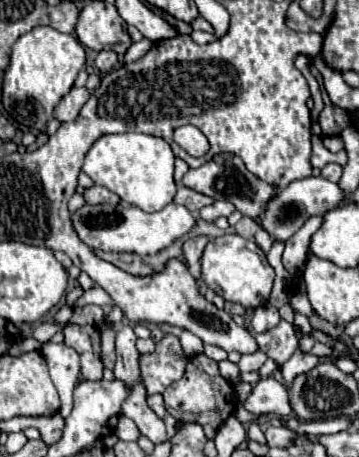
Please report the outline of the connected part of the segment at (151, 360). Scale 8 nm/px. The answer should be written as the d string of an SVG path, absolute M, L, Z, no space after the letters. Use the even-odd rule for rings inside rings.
M166 335L160 343L156 343L156 351L140 357L142 379L148 395L164 393L168 385L178 381L184 375L186 355L180 347L178 337Z

